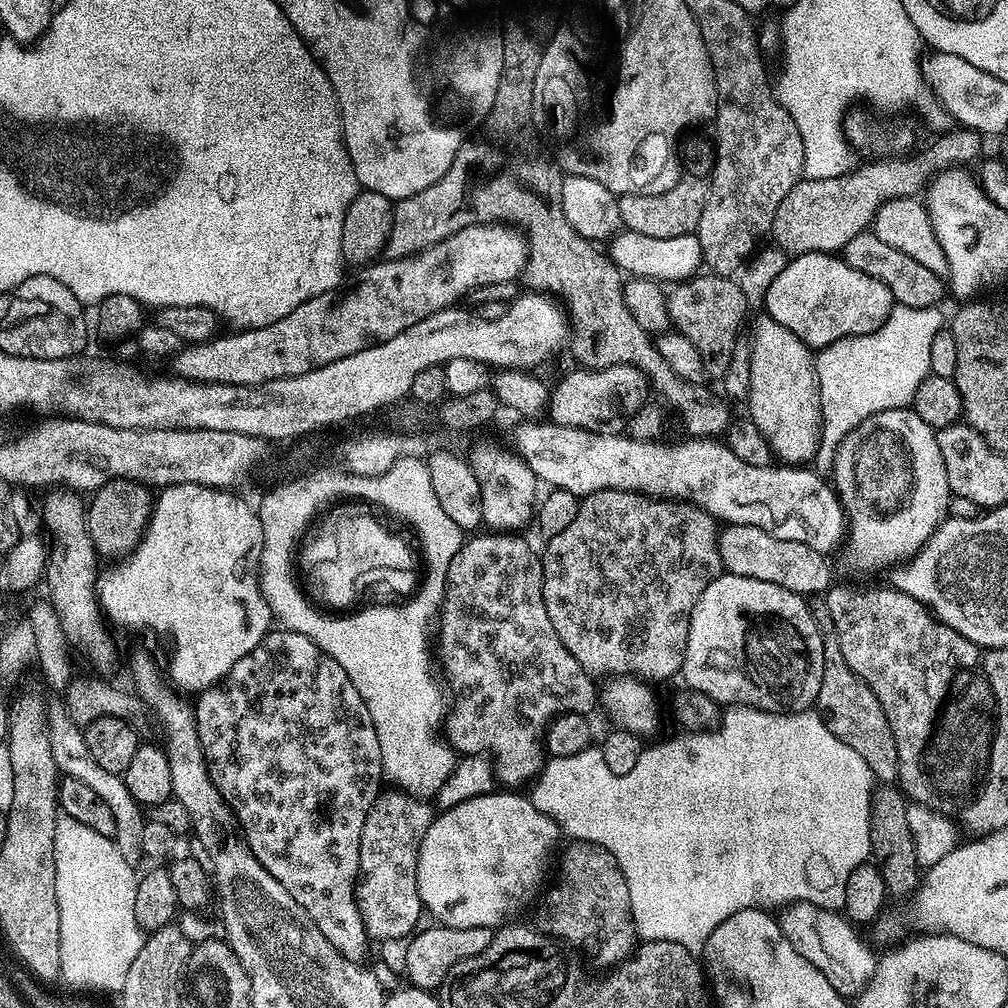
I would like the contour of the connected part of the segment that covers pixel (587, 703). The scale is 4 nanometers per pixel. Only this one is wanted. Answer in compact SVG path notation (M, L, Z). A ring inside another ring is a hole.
M481 534L473 535L471 538L465 539L463 546L458 550L458 554L454 554L454 558L450 562L450 570L448 571L448 585L444 588L444 603L438 613L438 628L440 624L440 656L438 652L438 660L444 663L444 668L448 671L448 676L452 679L454 687L460 691L460 701L456 705L451 705L450 713L446 718L446 738L448 742L456 749L457 753L467 755L478 755L480 753L487 753L495 764L495 772L497 774L499 783L504 786L516 786L512 784L520 784L523 780L531 781L533 777L540 771L542 765L542 731L544 725L553 717L562 712L579 712L581 714L591 713L591 708L598 704L598 688L595 688L593 677L587 676L582 670L582 666L578 666L576 659L570 654L570 650L566 650L566 646L562 646L562 642L558 638L558 634L554 634L554 626L550 626L550 618L546 614L546 602L542 598L542 566L540 565L541 557L532 553L532 548L524 540L519 540L521 537L516 534L484 534L488 536L480 536Z

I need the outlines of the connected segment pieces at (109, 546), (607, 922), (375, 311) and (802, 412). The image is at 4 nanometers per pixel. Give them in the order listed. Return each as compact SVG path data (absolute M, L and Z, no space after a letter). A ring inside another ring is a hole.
M111 480L91 493L86 511L90 538L94 542L97 553L101 557L118 558L135 548L148 526L153 503L153 489L147 484L139 484L133 480Z
M579 842L568 845L560 860L556 885L543 893L544 901L543 896L539 901L540 913L534 921L535 927L579 950L585 957L593 956L598 963L608 964L604 966L623 961L633 951L634 929L622 870L605 848Z
M477 222L474 226L466 226L466 230L458 230L458 234L450 234L450 238L406 259L369 263L357 271L360 273L353 278L348 289L341 286L318 294L302 302L302 306L290 310L290 314L278 322L270 322L261 328L236 330L240 332L233 336L220 334L204 343L181 347L174 357L175 375L197 384L245 384L255 388L258 384L310 374L310 370L318 370L330 362L338 362L338 358L346 358L350 354L358 354L358 350L386 342L402 334L402 330L410 330L410 326L422 322L422 318L430 318L430 314L453 307L456 298L464 298L475 288L490 286L494 282L519 281L528 265L525 233L508 222L490 223L494 224Z
M764 318L756 328L756 337L750 340L752 349L752 373L750 374L750 390L746 401L747 415L766 434L773 453L780 456L785 465L804 466L815 457L820 448L820 383L816 373L816 358L813 349L802 343L798 334L786 330L786 326L778 326L778 322Z

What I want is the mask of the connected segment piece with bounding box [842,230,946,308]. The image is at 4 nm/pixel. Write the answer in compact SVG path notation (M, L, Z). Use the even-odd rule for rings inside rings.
M867 230L858 233L858 235L848 242L843 248L842 259L854 270L862 270L862 274L870 274L870 278L878 278L890 290L893 301L902 306L911 308L934 308L937 307L946 294L945 281L934 270L926 270L914 258L902 254L902 250L894 250L894 246L886 246L882 238L878 238L876 233Z

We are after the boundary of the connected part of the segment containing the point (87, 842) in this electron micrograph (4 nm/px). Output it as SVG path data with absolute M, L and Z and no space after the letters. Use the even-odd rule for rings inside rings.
M61 815L56 827L54 850L56 851L56 893L58 894L58 910L60 911L60 945L62 946L60 977L67 987L69 984L70 987L77 988L80 992L112 992L112 994L118 994L124 988L131 963L134 962L135 958L138 958L138 953L142 950L146 939L145 929L137 922L137 915L134 914L139 873L136 872L137 869L132 864L126 862L126 858L122 857L122 852L118 850L115 841L111 837L90 830L90 826L82 826L82 822L78 822L78 818Z

